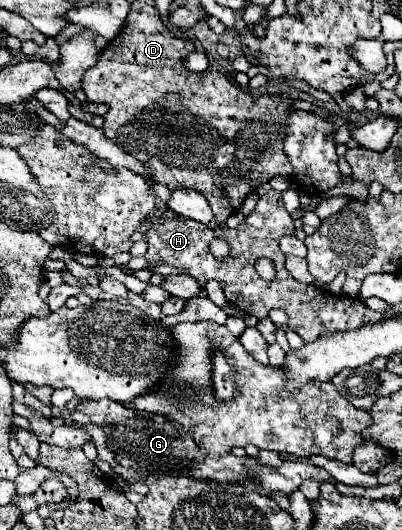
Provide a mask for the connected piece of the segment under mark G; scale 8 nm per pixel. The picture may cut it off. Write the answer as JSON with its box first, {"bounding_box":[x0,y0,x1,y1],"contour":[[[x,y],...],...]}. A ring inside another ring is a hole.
{"bounding_box":[81,400,337,494],"contour":[[[81,400],[81,412],[87,414],[97,426],[101,426],[107,434],[107,448],[115,454],[115,460],[127,468],[129,472],[137,472],[143,476],[187,476],[201,482],[217,482],[217,484],[255,484],[269,492],[283,492],[293,494],[299,490],[301,482],[313,480],[313,482],[331,482],[337,484],[337,480],[323,468],[315,468],[313,464],[303,462],[289,462],[283,460],[279,468],[261,464],[257,458],[251,456],[211,456],[195,444],[191,434],[185,434],[179,426],[175,426],[169,418],[151,414],[151,412],[139,412],[133,408],[125,408],[123,404],[115,404],[114,401],[103,400]]]}

